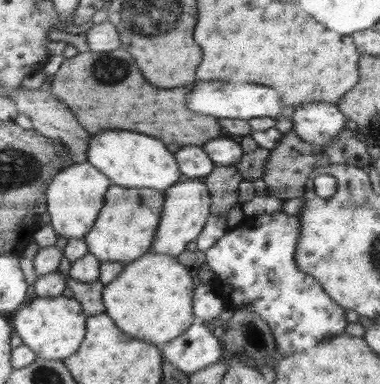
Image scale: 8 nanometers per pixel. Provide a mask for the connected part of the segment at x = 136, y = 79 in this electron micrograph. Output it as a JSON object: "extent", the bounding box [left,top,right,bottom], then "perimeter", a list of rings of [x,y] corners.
{"extent":[50,50,221,153],"perimeter":[[[125,50],[78,52],[77,56],[63,61],[53,76],[50,90],[75,112],[80,126],[90,135],[105,130],[137,130],[159,138],[169,152],[177,153],[187,146],[202,147],[221,134],[219,118],[193,114],[185,108],[189,86],[161,90],[149,84],[135,66],[133,56]]]}

